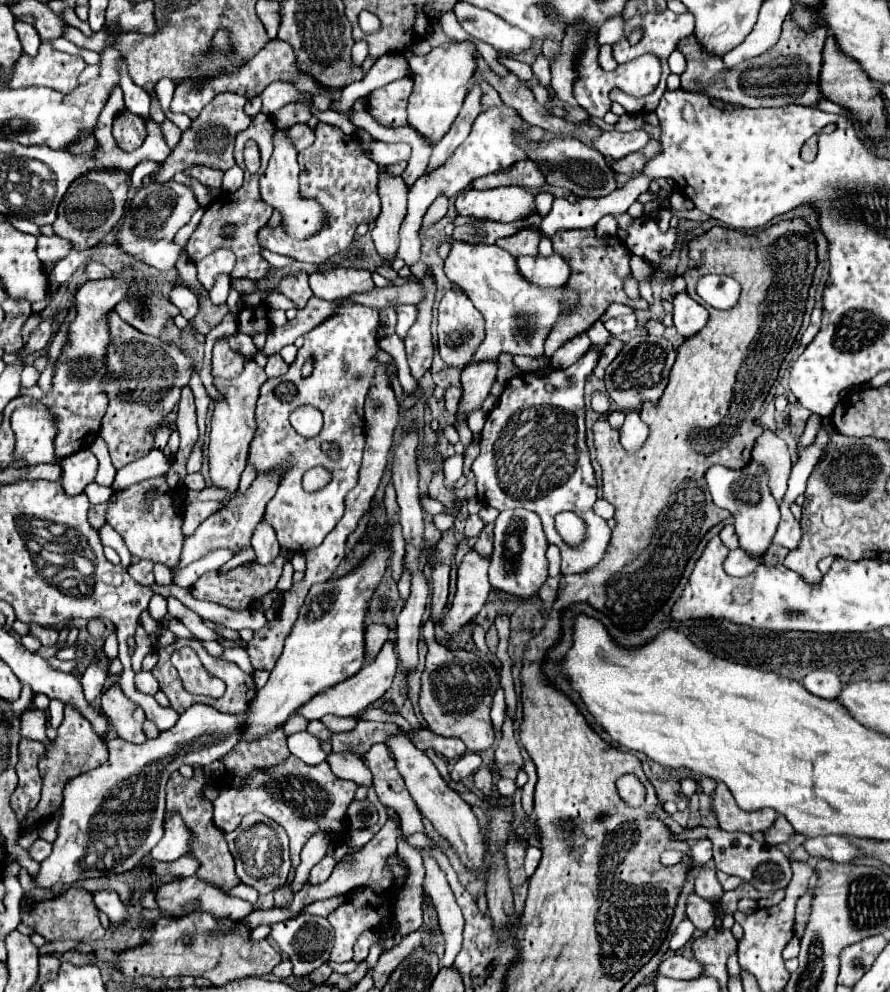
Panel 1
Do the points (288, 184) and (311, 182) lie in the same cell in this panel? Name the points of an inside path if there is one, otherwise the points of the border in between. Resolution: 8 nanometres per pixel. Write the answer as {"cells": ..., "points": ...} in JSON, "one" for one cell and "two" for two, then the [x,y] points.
{"cells":"two","points":[[328,218],[328,213],[322,208],[322,205],[319,205],[318,201],[306,198],[302,194],[299,181],[300,165],[297,153]]}

